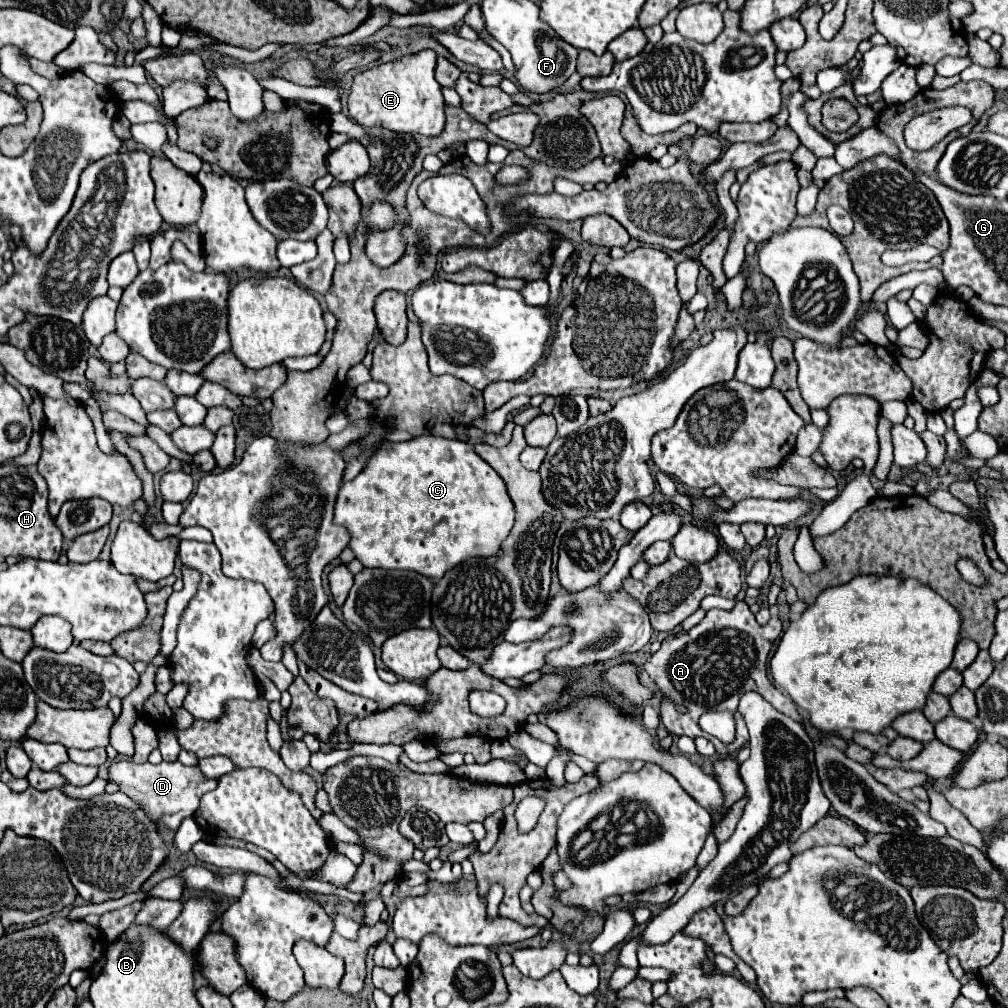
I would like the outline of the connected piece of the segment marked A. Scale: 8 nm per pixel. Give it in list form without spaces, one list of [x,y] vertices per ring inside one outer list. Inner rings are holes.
[[[741,601],[733,611],[721,611],[721,609],[711,609],[707,611],[705,619],[691,627],[689,631],[683,633],[673,633],[669,635],[661,649],[649,657],[645,663],[645,671],[653,679],[653,685],[657,693],[663,697],[661,703],[661,721],[665,729],[671,735],[687,735],[691,739],[695,737],[705,737],[711,741],[721,757],[727,757],[731,753],[737,753],[747,741],[749,741],[749,731],[745,725],[745,719],[741,713],[737,713],[737,705],[743,693],[755,691],[761,693],[765,701],[769,701],[779,713],[803,723],[797,707],[793,701],[783,695],[767,677],[767,661],[771,655],[773,645],[777,643],[781,635],[781,619],[773,613],[769,623],[763,627],[755,621],[755,615],[749,611],[747,603]],[[673,701],[687,705],[687,713],[679,713],[673,707]],[[705,711],[731,711],[735,713],[737,721],[737,737],[731,745],[721,743],[719,739],[711,737],[699,727],[699,717]]]

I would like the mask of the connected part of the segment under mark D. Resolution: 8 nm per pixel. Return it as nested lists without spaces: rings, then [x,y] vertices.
[[[131,759],[111,765],[109,779],[119,783],[121,791],[129,795],[133,801],[145,805],[145,811],[149,813],[149,817],[153,817],[155,823],[167,825],[171,829],[179,829],[181,821],[185,817],[191,817],[197,811],[201,795],[215,789],[219,781],[219,779],[205,777],[199,767],[185,767],[179,761],[175,763],[161,761],[159,765],[151,765],[151,763],[137,765]]]

